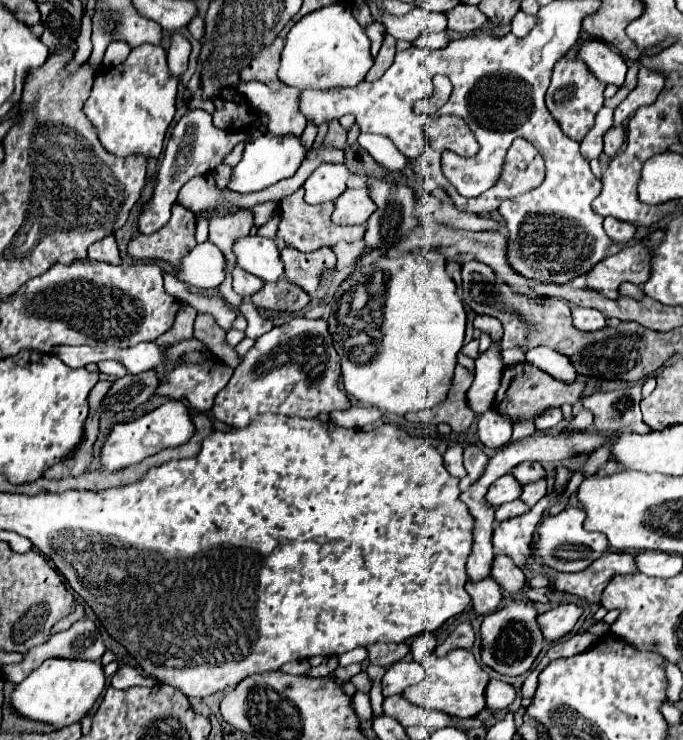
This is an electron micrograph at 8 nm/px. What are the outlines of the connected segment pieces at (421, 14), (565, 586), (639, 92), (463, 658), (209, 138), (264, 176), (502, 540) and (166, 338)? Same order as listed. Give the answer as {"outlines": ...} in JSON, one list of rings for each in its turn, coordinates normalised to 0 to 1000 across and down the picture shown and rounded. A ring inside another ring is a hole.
{"outlines":[[[[545,8],[545,19],[553,30],[565,35],[565,43],[580,54],[603,57],[618,43],[653,41],[653,22],[647,16],[630,16],[621,11],[606,11],[592,22],[574,22],[574,19],[559,19],[551,8]]],[[[887,746],[870,757],[858,770],[843,776],[817,776],[808,786],[808,795],[817,800],[832,800],[861,814],[876,814],[878,800],[899,776],[931,773],[925,749],[896,749]]],[[[937,92],[934,97],[934,116],[922,124],[922,130],[902,146],[899,151],[899,168],[911,168],[917,159],[922,159],[937,143],[949,143],[963,132],[963,124],[972,119],[972,103],[969,97]]],[[[668,876],[647,889],[633,881],[618,892],[618,900],[624,903],[624,916],[609,927],[594,930],[589,938],[597,949],[618,954],[621,959],[644,959],[653,962],[656,968],[682,970],[682,973],[694,970],[712,957],[709,932],[714,924],[714,911],[700,900],[688,878]]],[[[299,149],[272,151],[252,176],[252,184],[249,184],[243,205],[240,205],[240,216],[234,216],[228,254],[223,259],[223,268],[205,284],[205,292],[199,297],[199,314],[223,316],[223,314],[234,311],[249,297],[249,281],[258,273],[261,257],[284,238],[313,232],[316,224],[325,222],[328,211],[337,208],[337,203],[348,192],[357,192],[360,186],[363,186],[360,178],[331,178],[331,176],[313,173],[307,154]]],[[[378,181],[369,189],[357,192],[357,208],[354,208],[354,216],[346,222],[346,227],[340,230],[334,257],[348,259],[348,262],[387,257],[387,254],[392,254],[392,251],[398,251],[416,241],[430,238],[439,219],[445,216],[445,211],[448,211],[448,203],[445,203],[439,186],[433,186],[433,184],[401,186],[392,181]]],[[[820,668],[814,670],[796,670],[776,692],[755,697],[755,700],[744,700],[732,708],[726,708],[723,714],[723,741],[729,746],[744,749],[755,765],[767,765],[770,757],[776,754],[776,738],[779,738],[779,722],[796,695],[799,686],[811,684],[817,678]]],[[[266,408],[266,416],[269,419],[258,427],[252,449],[243,449],[227,459],[231,466],[258,465],[264,459],[281,457],[281,438],[287,430],[287,419],[281,419],[281,414],[272,408]]]]}

